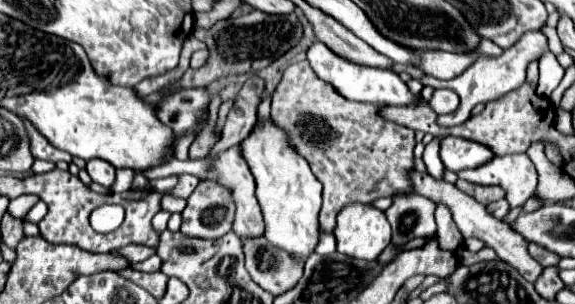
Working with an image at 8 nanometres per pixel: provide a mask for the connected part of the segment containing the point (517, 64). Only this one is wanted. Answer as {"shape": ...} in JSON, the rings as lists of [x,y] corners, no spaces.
{"shape":[[[533,30],[533,32],[527,32],[525,36],[521,36],[521,40],[517,44],[513,44],[509,50],[505,50],[501,56],[479,56],[463,74],[459,74],[457,78],[449,80],[449,82],[441,82],[429,74],[423,74],[419,78],[419,82],[423,86],[431,86],[431,88],[451,88],[453,92],[457,92],[457,96],[461,98],[461,104],[455,112],[447,114],[447,116],[439,116],[439,124],[441,126],[455,126],[455,124],[463,124],[469,116],[471,116],[471,110],[477,106],[477,104],[487,104],[491,100],[497,100],[501,96],[505,96],[507,92],[519,88],[523,82],[525,82],[525,70],[527,70],[527,64],[531,60],[539,60],[541,54],[543,54],[543,42],[547,42],[547,38],[539,32],[539,30]]]}

